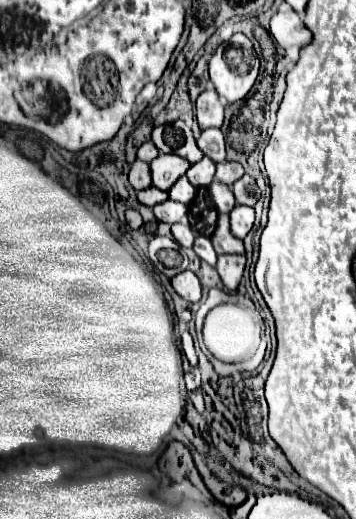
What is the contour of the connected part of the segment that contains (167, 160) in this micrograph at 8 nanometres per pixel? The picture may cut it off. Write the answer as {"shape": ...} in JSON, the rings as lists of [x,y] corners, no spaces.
{"shape":[[[158,155],[152,163],[152,185],[158,187],[160,191],[168,191],[180,175],[186,175],[190,163],[184,157],[178,155]]]}

